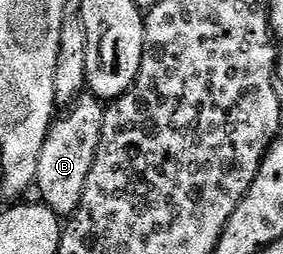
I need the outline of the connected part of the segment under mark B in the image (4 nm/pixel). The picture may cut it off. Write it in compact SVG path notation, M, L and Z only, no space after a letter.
M84 92L72 106L52 121L41 159L37 166L36 188L41 190L42 203L60 218L69 218L79 209L84 194L85 181L96 160L97 146L100 145L101 129L104 126L106 109L102 101L90 92Z

